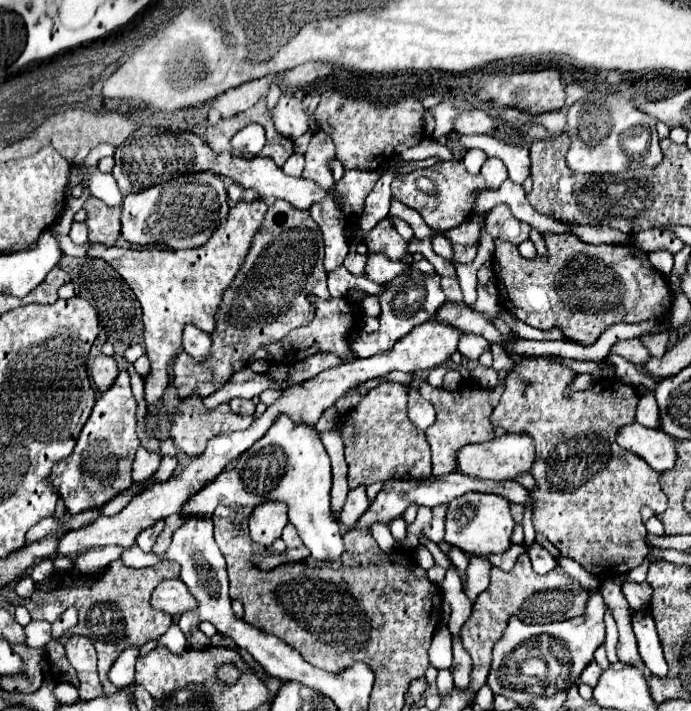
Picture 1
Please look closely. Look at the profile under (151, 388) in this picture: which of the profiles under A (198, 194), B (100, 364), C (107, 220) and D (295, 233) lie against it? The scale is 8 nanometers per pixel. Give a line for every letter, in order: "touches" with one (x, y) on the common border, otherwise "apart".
A: touches (204, 243)
B: apart
C: touches (104, 243)
D: touches (239, 269)

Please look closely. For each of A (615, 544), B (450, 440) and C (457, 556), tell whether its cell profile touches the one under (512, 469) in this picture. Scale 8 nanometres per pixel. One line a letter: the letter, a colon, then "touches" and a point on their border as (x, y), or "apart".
A: touches (533, 441)
B: touches (466, 445)
C: apart

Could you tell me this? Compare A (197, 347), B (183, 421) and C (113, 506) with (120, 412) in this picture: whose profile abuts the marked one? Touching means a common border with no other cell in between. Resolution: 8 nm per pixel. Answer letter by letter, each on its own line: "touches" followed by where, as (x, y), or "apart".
A: apart
B: apart
C: touches (117, 495)

